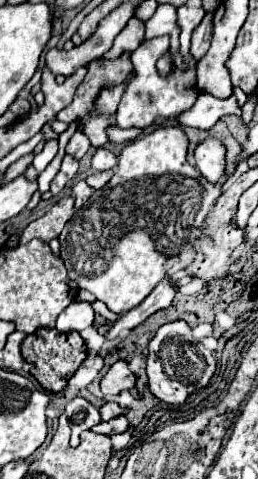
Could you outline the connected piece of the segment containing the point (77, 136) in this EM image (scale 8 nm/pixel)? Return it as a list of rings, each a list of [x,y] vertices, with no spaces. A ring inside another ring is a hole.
[[[76,131],[69,140],[65,152],[75,159],[80,160],[90,148],[91,143],[87,136],[80,131]]]

